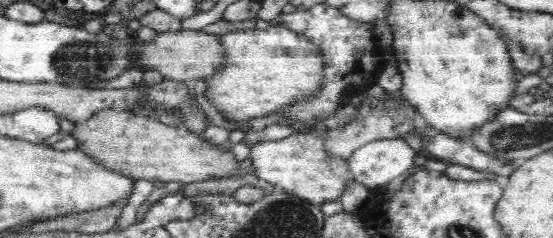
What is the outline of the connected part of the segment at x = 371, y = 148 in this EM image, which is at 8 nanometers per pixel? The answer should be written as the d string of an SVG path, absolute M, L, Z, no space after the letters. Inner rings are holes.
M403 137L377 138L357 148L348 164L358 182L373 189L388 183L413 166L418 156Z

